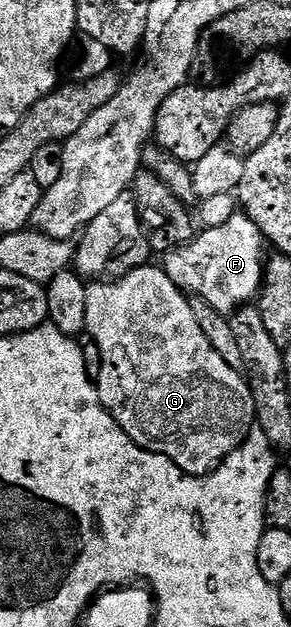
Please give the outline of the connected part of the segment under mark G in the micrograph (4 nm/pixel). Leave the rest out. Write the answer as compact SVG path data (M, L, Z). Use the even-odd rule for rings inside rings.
M148 263L141 269L127 273L124 277L88 284L87 333L95 340L95 345L99 348L100 355L103 356L103 370L100 371L99 377L97 373L99 398L103 408L122 427L125 435L129 435L129 439L133 439L133 443L137 443L142 449L151 450L152 453L164 453L177 467L181 467L181 471L185 471L191 477L204 478L208 473L215 472L219 457L223 457L223 453L234 451L235 445L239 445L239 437L243 437L243 433L247 433L247 425L252 425L256 421L255 400L246 376L240 370L229 367L229 363L225 363L225 359L221 359L221 355L217 355L217 351L213 347L213 343L209 343L205 331L201 331L201 326L197 323L197 315L193 315L193 307L188 294L175 286L173 279L169 279L169 275L162 267L155 266L154 269L153 266L154 264Z

